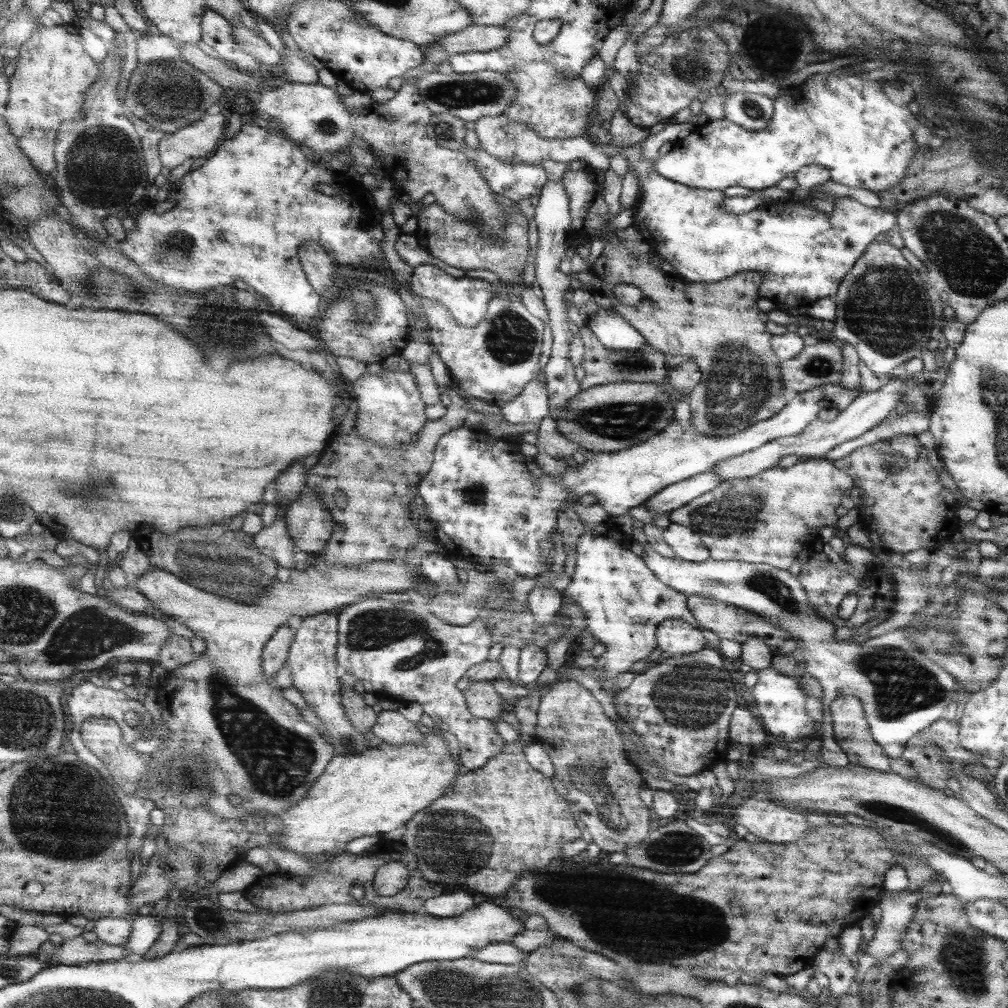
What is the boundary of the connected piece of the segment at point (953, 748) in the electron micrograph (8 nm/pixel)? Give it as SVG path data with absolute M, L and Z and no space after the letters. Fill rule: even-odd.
M943 716L933 721L928 727L918 732L923 739L929 739L937 744L946 758L957 764L979 762L989 770L996 770L1000 761L994 758L985 758L961 748L958 743L958 727L953 720L946 720Z

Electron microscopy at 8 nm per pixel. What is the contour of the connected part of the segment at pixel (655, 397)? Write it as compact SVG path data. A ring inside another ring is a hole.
M619 382L580 389L560 410L557 431L581 448L594 453L634 447L659 433L671 422L674 407L661 384Z

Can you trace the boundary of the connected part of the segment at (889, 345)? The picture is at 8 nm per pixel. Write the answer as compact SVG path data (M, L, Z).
M874 239L867 244L861 256L840 280L835 294L831 297L836 304L831 336L840 344L849 344L856 351L858 361L880 380L888 379L891 370L898 365L919 357L921 349L930 340L933 319L937 313L930 305L918 271L905 261L898 248L887 241L879 242Z

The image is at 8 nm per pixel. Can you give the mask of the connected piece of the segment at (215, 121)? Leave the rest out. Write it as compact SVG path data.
M211 111L191 126L169 135L160 143L163 166L172 171L191 157L196 164L209 158L220 145L227 122L225 114Z

